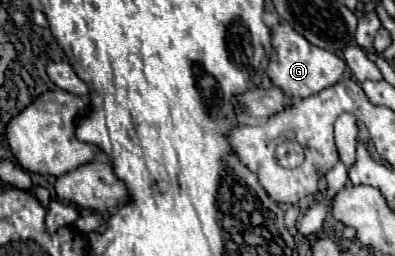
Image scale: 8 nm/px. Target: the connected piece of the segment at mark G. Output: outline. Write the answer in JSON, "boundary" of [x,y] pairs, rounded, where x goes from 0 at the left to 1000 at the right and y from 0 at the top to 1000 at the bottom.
{"boundary":[[[704,94],[699,109],[689,109],[689,188],[694,203],[684,219],[678,297],[734,383],[780,383],[790,367],[805,367],[810,352],[846,336],[871,297],[876,250],[866,227],[785,172],[770,141],[744,125],[729,94]]]}

